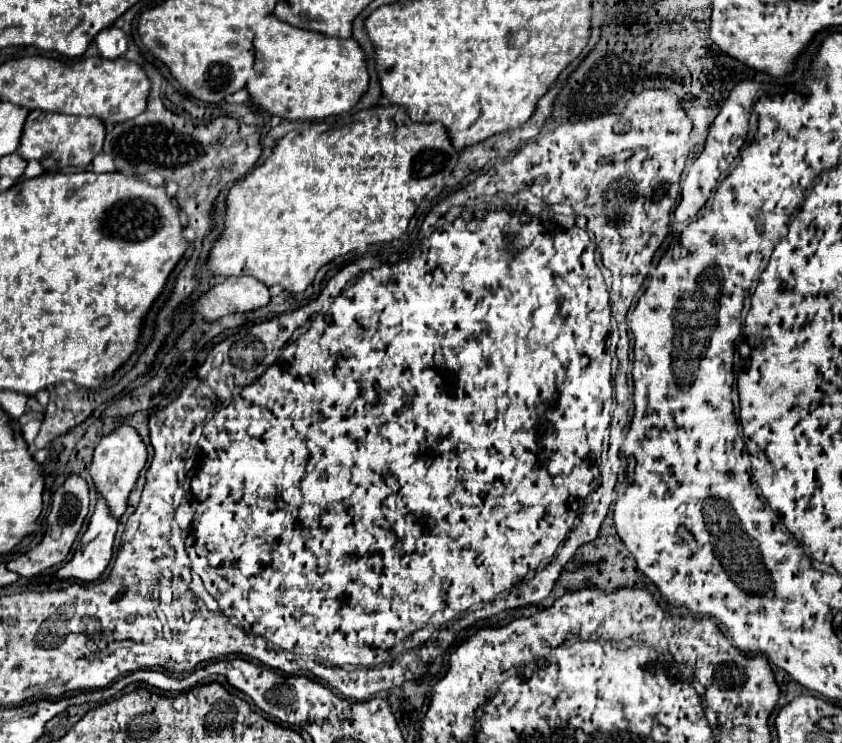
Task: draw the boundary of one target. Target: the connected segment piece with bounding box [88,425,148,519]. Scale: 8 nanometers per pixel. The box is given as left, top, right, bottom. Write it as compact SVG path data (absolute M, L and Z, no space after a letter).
M118 427L116 431L112 431L110 435L106 435L96 451L94 451L94 459L90 465L90 477L96 485L96 491L102 495L102 499L106 501L112 517L122 517L126 507L128 507L128 495L134 489L134 483L138 479L138 473L142 471L142 467L146 465L146 445L142 443L140 435L136 433L136 429L132 427Z

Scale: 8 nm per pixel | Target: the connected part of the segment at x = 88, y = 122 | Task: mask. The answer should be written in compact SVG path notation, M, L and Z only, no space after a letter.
M32 111L26 119L22 141L20 141L20 155L30 161L36 159L40 163L52 163L54 167L70 167L70 169L86 169L88 163L102 151L104 143L104 123L98 117L76 117L76 115L62 115L62 113L44 113Z

